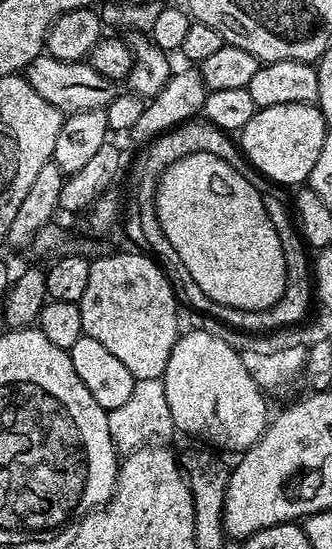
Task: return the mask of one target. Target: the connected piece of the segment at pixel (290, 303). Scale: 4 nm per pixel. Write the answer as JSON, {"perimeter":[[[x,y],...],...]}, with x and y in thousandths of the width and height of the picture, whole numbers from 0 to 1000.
{"perimeter":[[[617,215],[566,217],[551,226],[461,251],[419,275],[425,281],[401,291],[398,311],[386,317],[386,355],[370,355],[367,361],[367,412],[373,404],[377,415],[386,417],[389,437],[410,446],[401,450],[431,452],[455,468],[467,470],[482,483],[482,494],[491,495],[506,515],[530,530],[539,548],[551,556],[557,550],[560,556],[581,557],[572,561],[593,572],[639,577],[645,583],[690,594],[699,601],[738,603],[753,610],[795,610],[810,603],[913,588],[931,577],[928,563],[937,561],[940,550],[946,557],[946,499],[934,490],[934,463],[922,454],[916,435],[904,432],[901,417],[873,395],[870,377],[864,383],[813,350],[795,353],[795,377],[849,437],[849,459],[861,481],[861,525],[843,545],[819,552],[807,565],[750,568],[693,561],[678,557],[672,550],[639,550],[633,539],[620,539],[620,532],[608,532],[596,525],[596,517],[584,517],[584,503],[572,503],[572,495],[560,495],[560,488],[545,485],[536,466],[524,459],[524,444],[512,444],[512,437],[500,437],[500,423],[488,423],[482,403],[470,392],[470,335],[482,330],[482,315],[503,302],[524,299],[542,288],[557,288],[566,281],[584,277],[663,281],[669,273],[669,260],[657,255],[633,255],[633,248],[620,248],[633,240],[614,240],[596,230],[614,230],[614,237],[654,233]]]}

